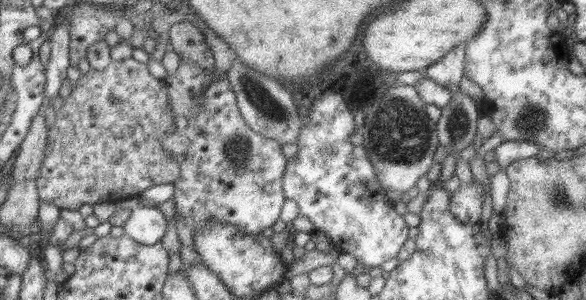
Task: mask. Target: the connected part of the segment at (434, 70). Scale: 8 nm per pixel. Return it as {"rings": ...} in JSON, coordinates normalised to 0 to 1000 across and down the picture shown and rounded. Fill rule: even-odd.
{"rings":[[[782,147],[751,197],[734,213],[722,240],[739,273],[761,293],[765,280],[775,280],[775,287],[783,280],[783,267],[790,260],[790,230],[792,157],[788,147]]]}

